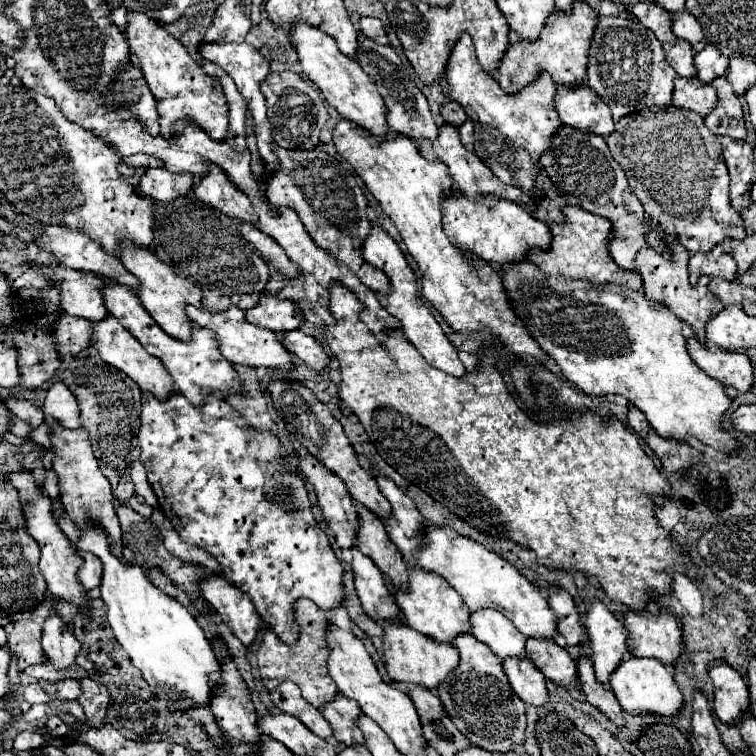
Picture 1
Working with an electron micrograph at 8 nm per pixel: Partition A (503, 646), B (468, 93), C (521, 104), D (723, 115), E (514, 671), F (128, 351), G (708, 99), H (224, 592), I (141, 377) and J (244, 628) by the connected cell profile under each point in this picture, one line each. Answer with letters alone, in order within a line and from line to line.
A
B C
D
E
F I
G
H J

